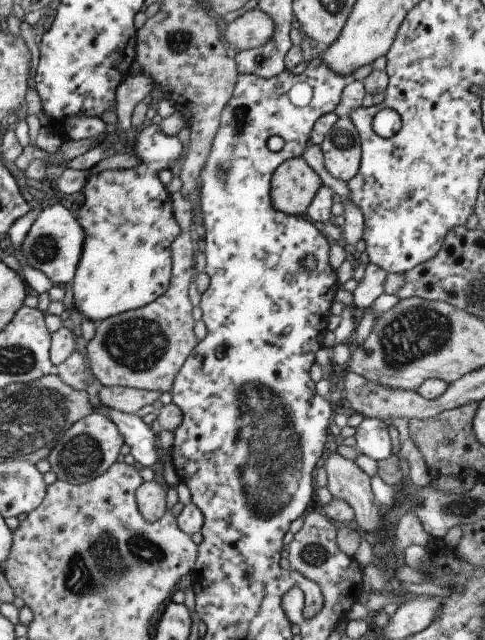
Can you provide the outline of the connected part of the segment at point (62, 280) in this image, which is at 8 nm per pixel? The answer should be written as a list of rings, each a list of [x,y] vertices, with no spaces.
[[[56,201],[42,209],[31,224],[20,246],[22,257],[27,265],[39,269],[53,286],[66,286],[73,279],[81,247],[83,247],[83,229],[77,223],[75,214]]]

